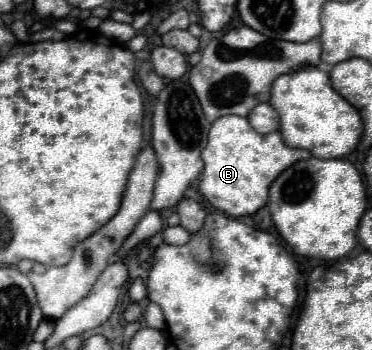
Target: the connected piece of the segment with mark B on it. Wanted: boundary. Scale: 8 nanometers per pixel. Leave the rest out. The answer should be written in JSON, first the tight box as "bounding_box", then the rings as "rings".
{"bounding_box":[199,116,311,218],"rings":[[[221,116],[211,124],[209,142],[201,156],[205,168],[199,182],[199,192],[221,212],[239,218],[251,216],[263,208],[269,198],[269,186],[279,172],[299,160],[307,160],[311,154],[307,150],[289,148],[283,144],[279,132],[257,134],[243,116]]]}

